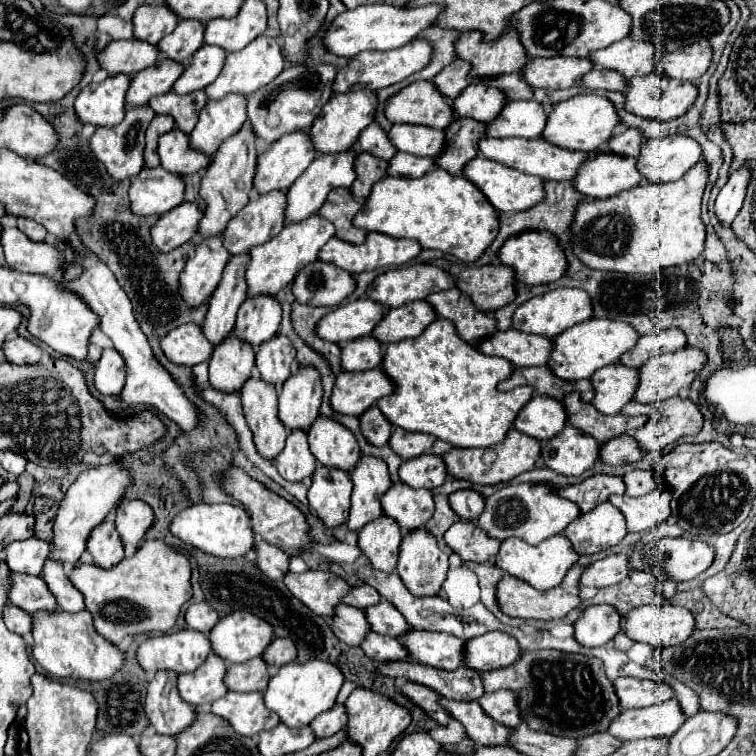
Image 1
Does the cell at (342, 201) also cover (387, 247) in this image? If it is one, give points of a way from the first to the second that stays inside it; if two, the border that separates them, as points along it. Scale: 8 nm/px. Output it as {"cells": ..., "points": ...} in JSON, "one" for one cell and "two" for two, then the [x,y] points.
{"cells":"two","points":[[334,237],[337,237],[339,240],[344,240],[345,242],[350,242],[354,245],[359,245],[365,242],[365,238],[367,237],[368,233]]}

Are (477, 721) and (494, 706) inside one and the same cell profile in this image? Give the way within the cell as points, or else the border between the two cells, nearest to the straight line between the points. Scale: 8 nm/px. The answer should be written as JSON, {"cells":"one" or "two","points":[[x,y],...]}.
{"cells":"two","points":[[479,701],[481,708],[486,712],[486,715],[490,716],[490,719],[512,729]]}

